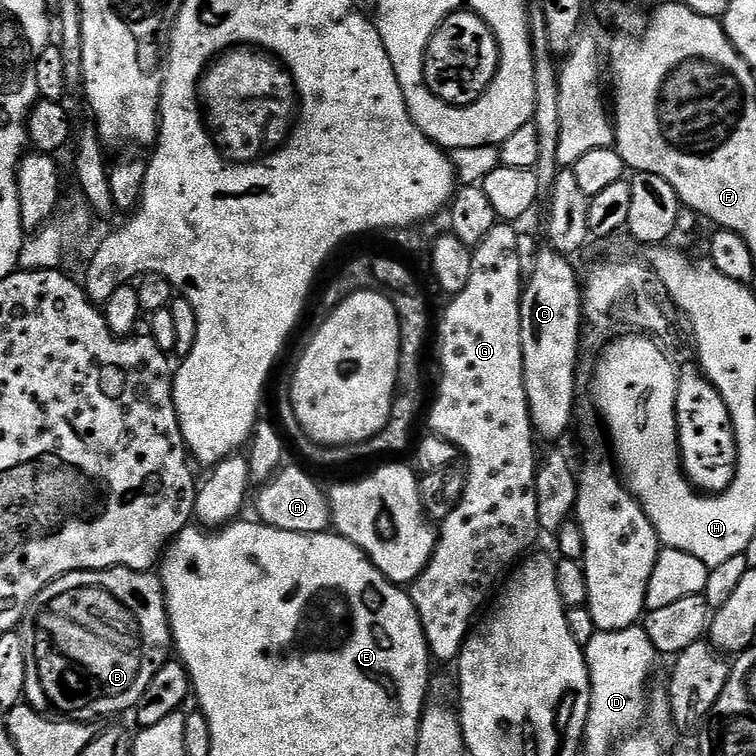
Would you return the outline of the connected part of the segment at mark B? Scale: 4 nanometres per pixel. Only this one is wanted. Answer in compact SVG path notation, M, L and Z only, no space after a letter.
M105 568L103 572L71 572L60 576L52 584L47 584L34 602L28 607L28 612L20 622L18 629L24 640L26 650L26 686L24 694L27 703L31 704L41 714L51 713L53 708L57 717L65 720L81 722L97 722L103 716L116 716L119 712L135 709L136 704L146 694L146 686L150 686L150 678L158 674L162 665L167 664L173 651L172 627L168 625L168 608L164 605L164 586L155 571L135 572L129 568Z

